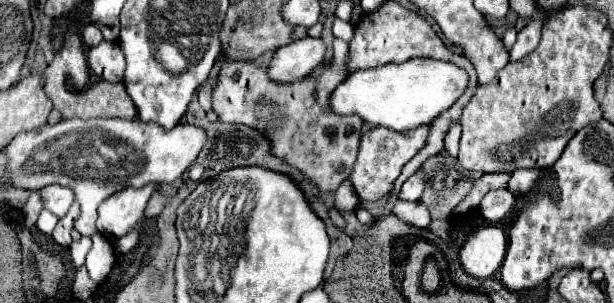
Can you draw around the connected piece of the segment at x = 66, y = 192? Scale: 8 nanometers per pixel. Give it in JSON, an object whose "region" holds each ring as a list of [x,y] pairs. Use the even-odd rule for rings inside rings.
{"region":[[[52,184],[52,186],[46,186],[42,188],[42,202],[44,202],[44,208],[50,210],[54,216],[62,218],[66,216],[68,208],[72,206],[72,202],[76,200],[72,188],[66,188],[66,186],[58,186],[58,184]]]}

